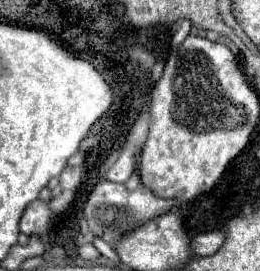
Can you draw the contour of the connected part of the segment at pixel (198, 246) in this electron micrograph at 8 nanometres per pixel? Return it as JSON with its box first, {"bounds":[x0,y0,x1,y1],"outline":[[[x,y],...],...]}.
{"bounds":[191,231,225,255],"outline":[[[213,231],[213,233],[199,233],[191,239],[191,251],[195,255],[213,255],[225,241],[225,235],[221,231]]]}

